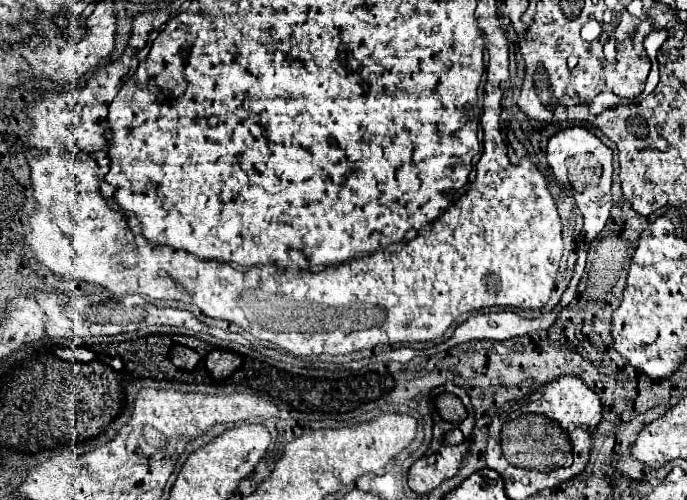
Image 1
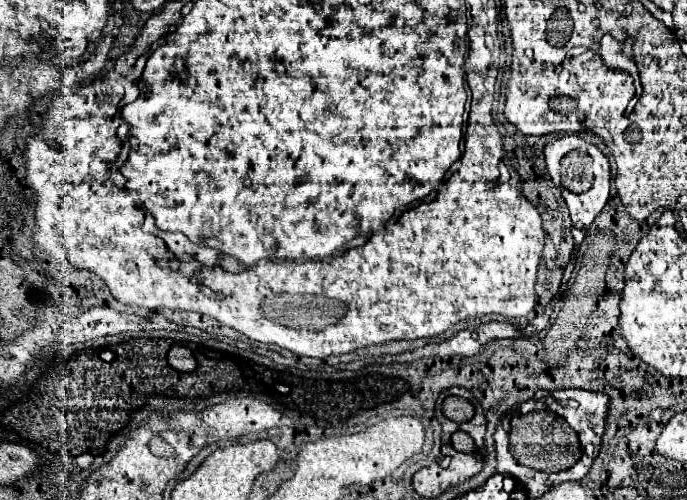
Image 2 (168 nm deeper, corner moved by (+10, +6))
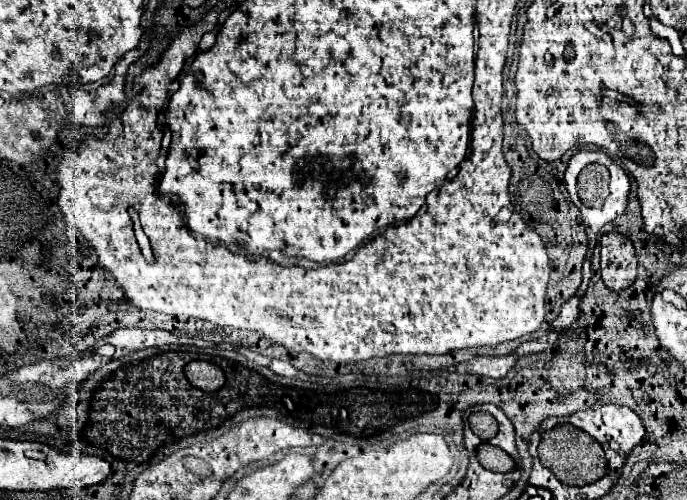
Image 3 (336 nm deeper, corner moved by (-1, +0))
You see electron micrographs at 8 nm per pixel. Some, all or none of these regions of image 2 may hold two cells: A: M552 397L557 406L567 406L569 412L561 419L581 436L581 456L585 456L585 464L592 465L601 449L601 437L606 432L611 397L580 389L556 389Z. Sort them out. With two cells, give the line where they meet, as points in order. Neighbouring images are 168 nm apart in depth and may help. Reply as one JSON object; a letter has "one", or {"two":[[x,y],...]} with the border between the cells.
{"A":"one"}

